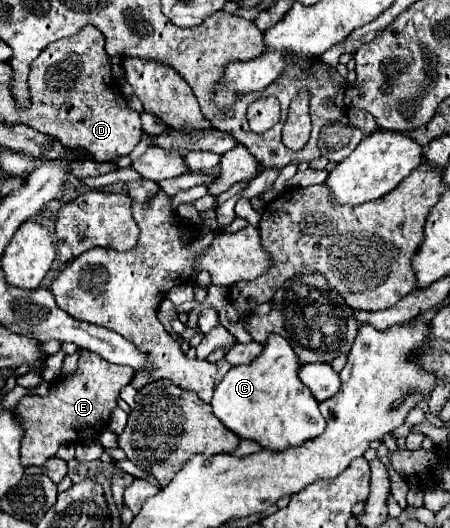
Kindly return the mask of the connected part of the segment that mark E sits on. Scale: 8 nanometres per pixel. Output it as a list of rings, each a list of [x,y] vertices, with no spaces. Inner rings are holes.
[[[90,350],[81,351],[76,374],[62,378],[60,384],[52,386],[52,392],[48,396],[24,396],[16,406],[16,412],[20,414],[26,430],[20,450],[24,466],[44,464],[64,442],[96,440],[100,436],[100,430],[106,426],[112,410],[116,408],[120,390],[134,376],[128,366],[112,364]]]

